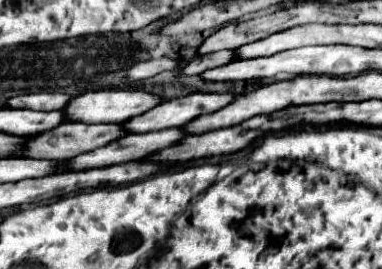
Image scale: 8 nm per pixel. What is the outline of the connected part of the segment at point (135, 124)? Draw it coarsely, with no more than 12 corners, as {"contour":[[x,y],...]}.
{"contour":[[190,93],[124,123],[130,133],[182,127],[238,99]]}

